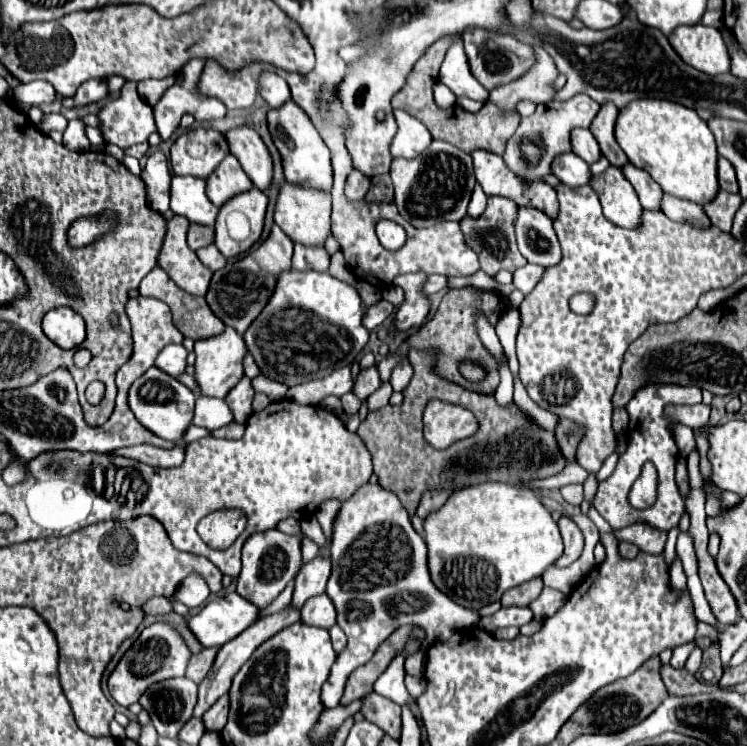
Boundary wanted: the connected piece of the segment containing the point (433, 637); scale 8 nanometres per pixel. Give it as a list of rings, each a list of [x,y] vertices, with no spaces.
[[[365,482],[347,498],[333,522],[331,578],[327,596],[337,610],[337,624],[347,634],[347,648],[332,666],[323,686],[323,706],[335,708],[343,696],[347,678],[355,668],[367,664],[379,644],[399,626],[423,626],[429,644],[451,638],[457,630],[477,626],[479,614],[455,604],[433,582],[427,570],[427,546],[413,530],[409,514],[393,490]]]

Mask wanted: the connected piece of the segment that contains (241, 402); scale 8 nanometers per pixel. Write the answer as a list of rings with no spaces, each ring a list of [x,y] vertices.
[[[247,376],[233,390],[227,392],[225,402],[231,408],[231,412],[235,416],[235,422],[245,424],[247,418],[253,414],[253,408],[251,408],[253,394],[255,394],[255,390],[251,386],[251,378],[247,378]]]

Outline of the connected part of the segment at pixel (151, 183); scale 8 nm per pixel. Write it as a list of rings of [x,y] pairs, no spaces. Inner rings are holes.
[[[155,152],[149,156],[141,178],[147,182],[147,200],[149,200],[151,208],[161,214],[167,212],[169,210],[171,172],[169,172],[167,158],[163,156],[163,152]]]

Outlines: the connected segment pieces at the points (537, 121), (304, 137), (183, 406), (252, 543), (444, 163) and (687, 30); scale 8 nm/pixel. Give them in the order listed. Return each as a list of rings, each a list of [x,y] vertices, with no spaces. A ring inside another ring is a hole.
[[[577,94],[567,102],[539,104],[533,116],[521,118],[519,128],[507,140],[505,150],[501,154],[503,162],[507,162],[507,168],[515,170],[515,174],[519,174],[519,178],[523,178],[525,182],[543,182],[545,176],[553,176],[553,160],[559,154],[571,152],[571,130],[577,126],[589,128],[597,112],[599,104],[587,98],[587,94]]]
[[[287,102],[281,108],[269,110],[267,120],[269,120],[269,130],[271,130],[271,136],[273,136],[273,142],[279,148],[281,158],[283,158],[283,168],[285,168],[287,182],[307,186],[311,190],[331,192],[331,188],[333,188],[333,170],[331,170],[329,150],[325,146],[325,142],[319,138],[319,132],[315,130],[315,126],[307,118],[307,114],[303,114],[303,110],[295,102]]]
[[[149,368],[141,378],[133,382],[129,388],[129,406],[137,420],[147,426],[153,434],[171,440],[181,442],[187,428],[193,424],[193,412],[195,412],[195,394],[177,378],[165,374],[159,368]]]
[[[277,528],[267,532],[255,532],[243,544],[243,570],[237,578],[237,592],[257,606],[269,606],[283,588],[297,576],[301,562],[301,534],[283,534]]]
[[[433,140],[417,158],[391,162],[391,180],[395,186],[395,202],[399,214],[415,228],[427,228],[443,220],[459,220],[467,214],[467,204],[475,186],[471,156],[449,142]]]
[[[703,24],[679,26],[669,36],[669,42],[683,62],[701,72],[711,76],[731,72],[731,56],[717,28]]]

